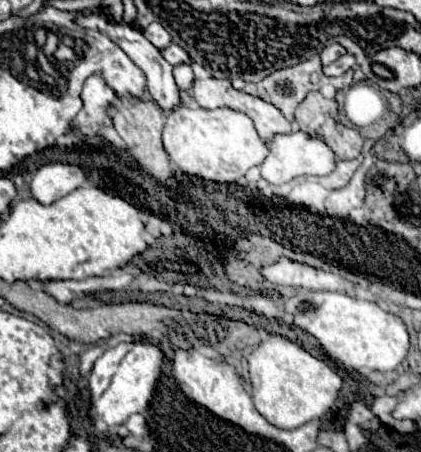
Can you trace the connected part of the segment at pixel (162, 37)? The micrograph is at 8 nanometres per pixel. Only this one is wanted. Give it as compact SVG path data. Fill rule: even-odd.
M150 23L148 29L144 31L144 37L146 37L152 45L156 45L156 47L166 47L166 45L172 41L170 35L166 33L166 29L164 29L160 23Z

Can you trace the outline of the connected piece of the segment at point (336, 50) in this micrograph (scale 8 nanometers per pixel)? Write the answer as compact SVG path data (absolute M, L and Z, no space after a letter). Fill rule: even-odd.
M332 43L332 45L328 45L328 47L322 49L320 57L322 57L322 63L324 63L324 65L330 65L330 63L334 63L338 57L342 57L344 53L346 53L346 49L344 49L342 45Z

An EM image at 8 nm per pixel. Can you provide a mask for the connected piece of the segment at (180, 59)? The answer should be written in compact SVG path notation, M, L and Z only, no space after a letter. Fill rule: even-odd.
M170 43L168 49L160 49L162 57L170 63L170 65L192 65L192 59L188 57L188 53L184 49L180 49L176 43Z

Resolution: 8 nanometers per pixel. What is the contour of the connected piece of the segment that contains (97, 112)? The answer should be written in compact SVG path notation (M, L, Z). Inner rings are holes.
M92 75L86 79L82 89L82 111L74 117L72 125L88 139L98 139L98 129L102 125L110 125L108 103L114 99L114 91L102 81L102 77Z

